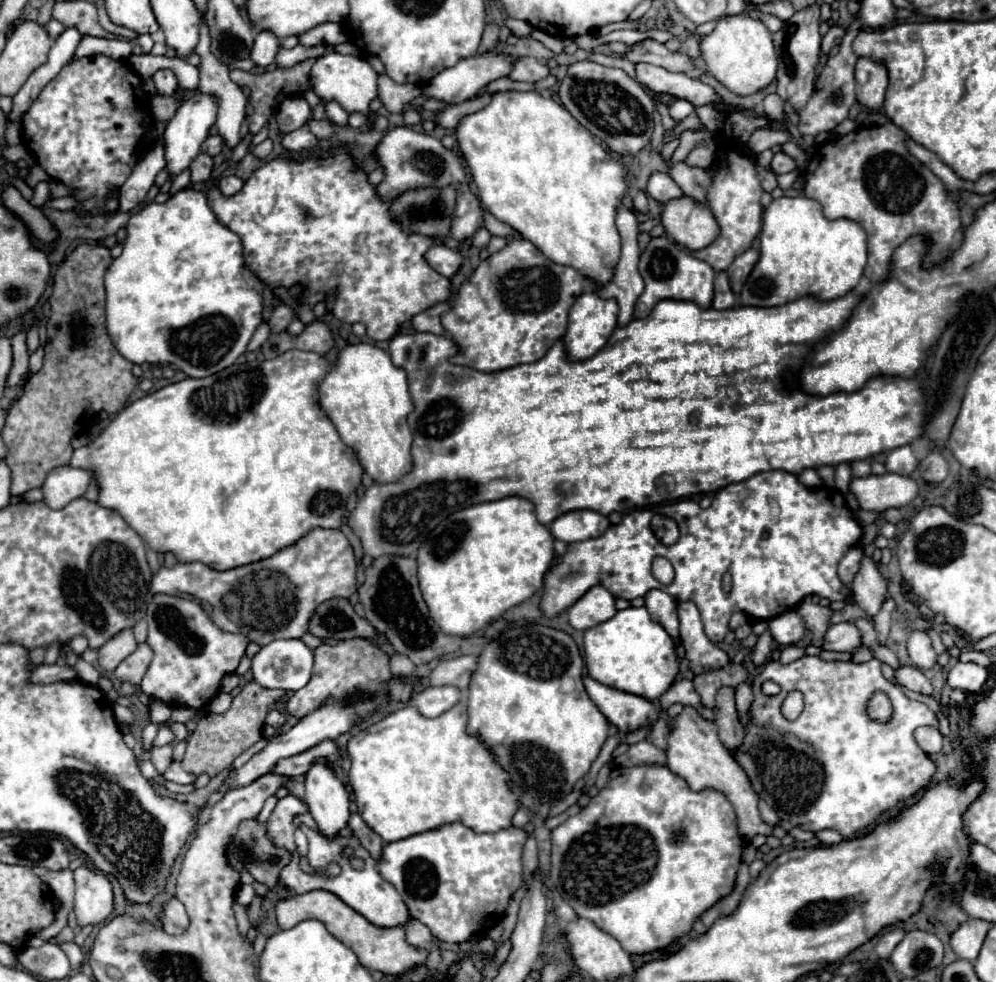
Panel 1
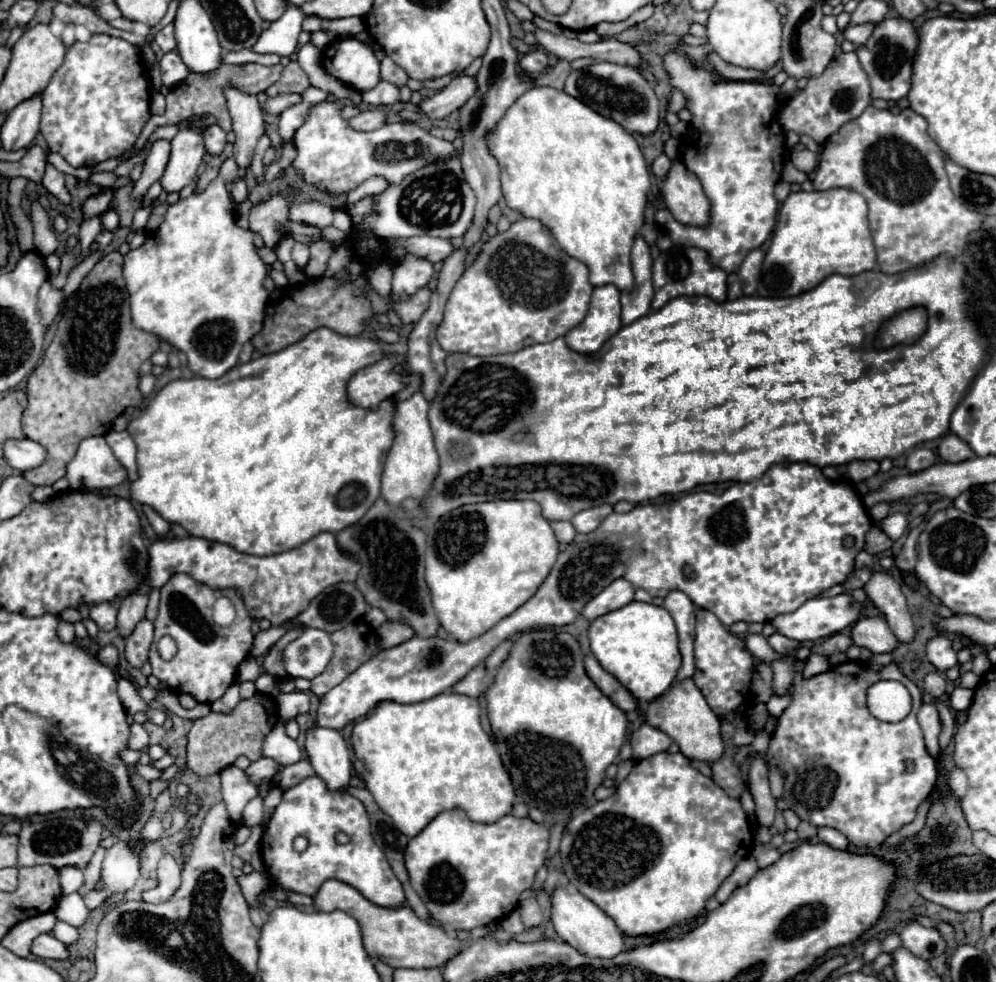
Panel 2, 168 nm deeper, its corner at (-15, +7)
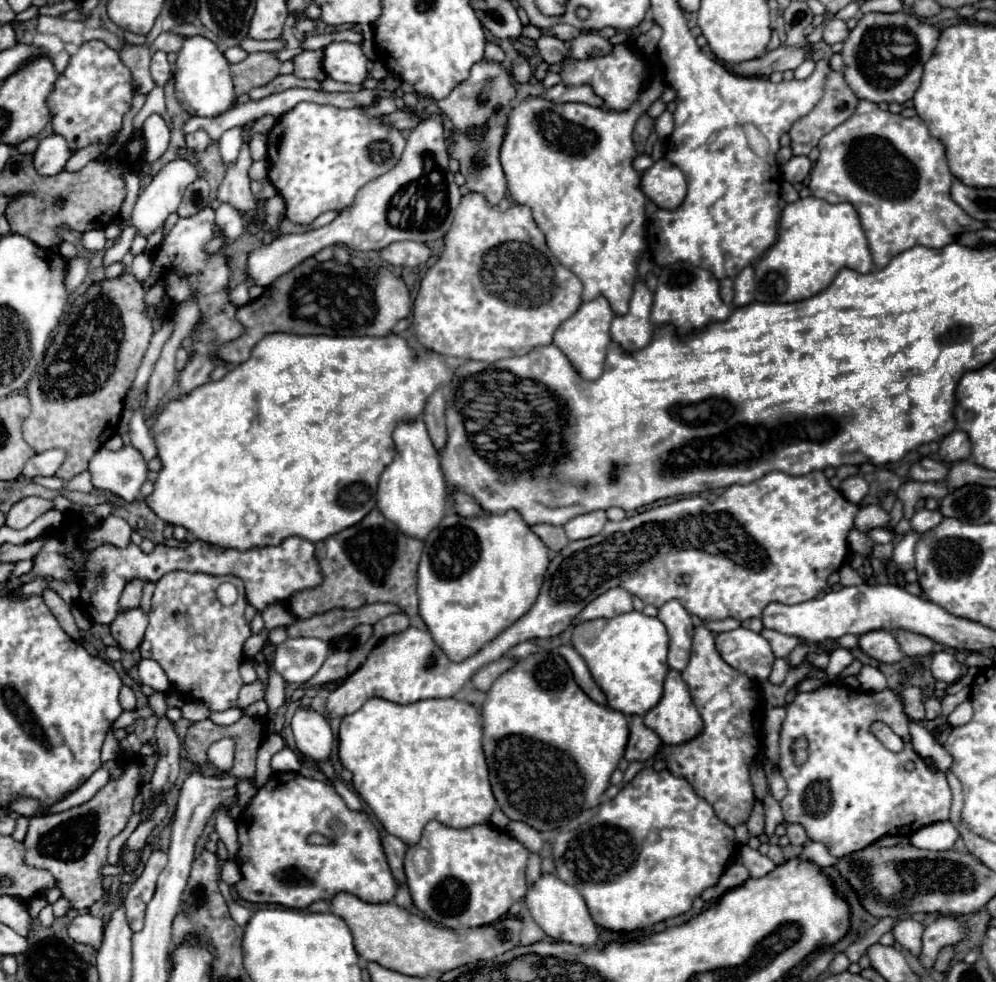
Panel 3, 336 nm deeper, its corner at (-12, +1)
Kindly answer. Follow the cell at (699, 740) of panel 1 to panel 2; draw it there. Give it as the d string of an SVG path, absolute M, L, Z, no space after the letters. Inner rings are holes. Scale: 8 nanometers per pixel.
M692 678L674 682L664 696L660 696L648 706L646 716L648 716L648 724L666 732L680 746L680 752L686 758L712 764L724 756L724 738L722 738L720 718L712 712L706 698L700 694L700 690L696 690L696 684L692 682Z

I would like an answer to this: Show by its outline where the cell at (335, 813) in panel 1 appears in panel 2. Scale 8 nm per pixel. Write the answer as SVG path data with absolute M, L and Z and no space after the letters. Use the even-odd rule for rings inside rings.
M312 728L306 734L306 752L318 778L324 780L328 790L344 792L352 780L352 762L346 742L338 730Z

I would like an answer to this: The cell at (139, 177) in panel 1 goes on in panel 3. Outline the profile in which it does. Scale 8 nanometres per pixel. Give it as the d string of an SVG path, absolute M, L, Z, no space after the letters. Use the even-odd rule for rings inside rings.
M151 114L143 124L143 136L147 140L143 160L155 162L167 150L167 144L169 144L169 128L165 120L159 114Z

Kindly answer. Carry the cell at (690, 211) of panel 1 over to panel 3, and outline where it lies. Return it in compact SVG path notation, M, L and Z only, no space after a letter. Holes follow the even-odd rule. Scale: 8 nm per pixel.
M661 158L651 168L641 172L641 192L647 194L659 208L677 208L687 192L687 182L683 172Z

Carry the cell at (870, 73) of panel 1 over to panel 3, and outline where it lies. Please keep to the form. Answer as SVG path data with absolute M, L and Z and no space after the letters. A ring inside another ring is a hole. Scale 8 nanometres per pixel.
M869 12L861 16L855 28L849 32L849 38L843 44L841 56L845 62L845 82L857 98L871 102L907 102L913 98L915 90L921 84L923 64L931 58L941 28L921 22L917 16L907 12Z

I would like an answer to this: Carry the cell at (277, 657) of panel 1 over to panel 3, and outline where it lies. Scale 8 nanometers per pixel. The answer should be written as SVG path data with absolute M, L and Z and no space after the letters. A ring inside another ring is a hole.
M287 638L275 646L275 670L285 682L305 684L317 674L331 646L319 638Z

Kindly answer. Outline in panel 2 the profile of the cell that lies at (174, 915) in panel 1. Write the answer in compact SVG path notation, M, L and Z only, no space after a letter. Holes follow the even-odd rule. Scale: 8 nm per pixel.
M164 856L158 864L158 886L154 890L148 890L142 894L144 902L160 904L170 900L176 890L180 888L180 866L174 862L172 856Z

